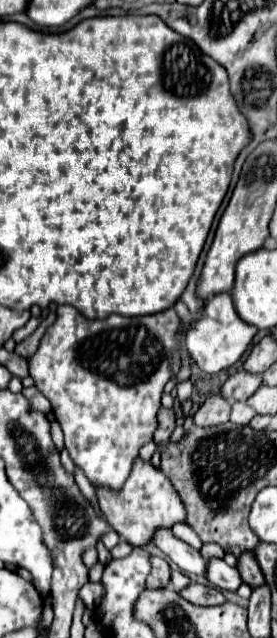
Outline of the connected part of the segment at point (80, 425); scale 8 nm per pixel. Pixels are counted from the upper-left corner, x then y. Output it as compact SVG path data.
M71 305L57 307L57 321L41 339L37 353L29 359L29 373L35 387L51 401L53 413L65 433L65 447L91 483L119 489L129 477L139 447L151 441L157 427L157 411L165 383L181 369L181 349L177 331L181 319L175 309L143 317L109 315L107 319L87 319Z

